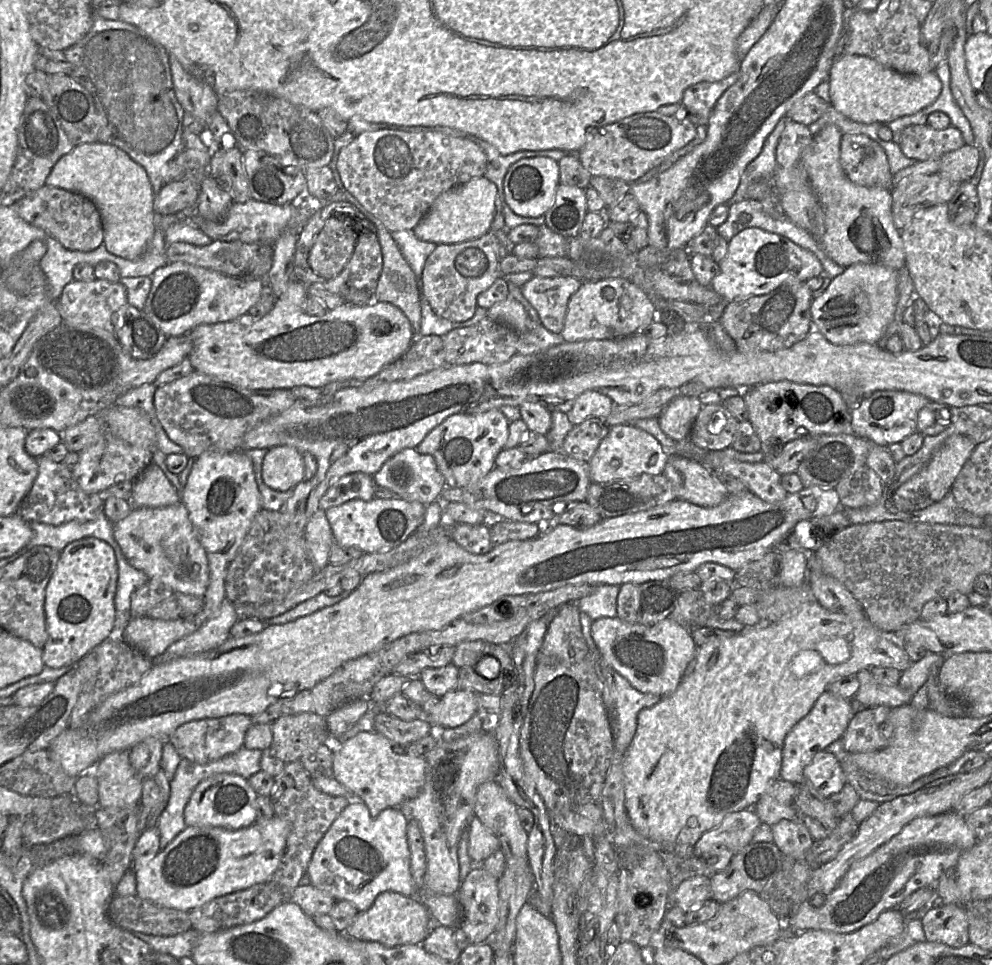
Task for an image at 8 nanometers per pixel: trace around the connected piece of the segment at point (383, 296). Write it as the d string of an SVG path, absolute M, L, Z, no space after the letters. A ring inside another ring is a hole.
M359 203L359 211L373 224L382 253L382 271L378 279L377 288L374 292L374 301L390 303L399 308L408 318L415 336L419 335L421 325L421 303L419 280L416 278L409 264L400 252L396 242L385 226L372 214L370 214L363 205Z

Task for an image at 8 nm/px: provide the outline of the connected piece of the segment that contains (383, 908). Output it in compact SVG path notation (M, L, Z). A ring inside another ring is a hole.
M392 891L379 894L372 906L365 912L359 912L344 934L361 941L376 941L387 947L406 944L422 944L432 931L432 918L427 908L412 897Z

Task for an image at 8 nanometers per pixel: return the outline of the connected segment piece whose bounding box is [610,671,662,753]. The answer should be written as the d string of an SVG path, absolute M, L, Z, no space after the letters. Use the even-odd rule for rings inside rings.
M613 671L615 687L615 708L610 727L614 749L625 753L637 728L638 713L657 704L661 696L643 693L634 688L621 674Z

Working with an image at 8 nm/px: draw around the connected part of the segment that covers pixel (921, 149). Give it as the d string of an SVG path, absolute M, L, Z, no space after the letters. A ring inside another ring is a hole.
M928 124L904 128L899 144L902 153L915 161L941 158L965 145L962 133L956 127L950 125L946 129L936 130Z

